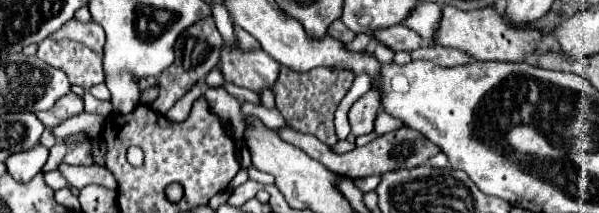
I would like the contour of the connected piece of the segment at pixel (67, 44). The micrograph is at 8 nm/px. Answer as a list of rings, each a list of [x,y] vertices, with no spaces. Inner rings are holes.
[[[71,19],[61,27],[59,31],[51,33],[51,37],[43,39],[39,43],[37,57],[57,69],[63,69],[69,77],[71,85],[79,85],[83,89],[91,89],[93,85],[105,83],[105,71],[103,71],[103,29],[97,23],[81,23]]]

